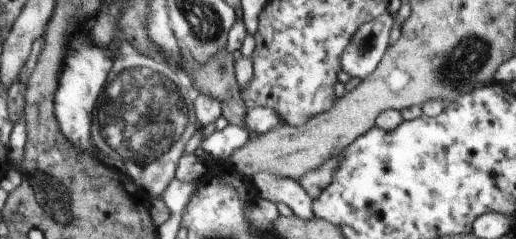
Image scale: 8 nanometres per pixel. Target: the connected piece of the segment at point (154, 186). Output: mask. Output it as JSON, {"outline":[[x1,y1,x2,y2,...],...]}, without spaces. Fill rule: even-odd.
{"outline":[[189,112,189,120,185,124,185,130,181,138,157,160,149,164,138,165,124,162,125,172,131,180,135,181,141,188,144,188,151,196,161,196,162,190,169,184,174,177,177,161,182,155,185,142,199,129,196,118,193,118,194,112]]}

